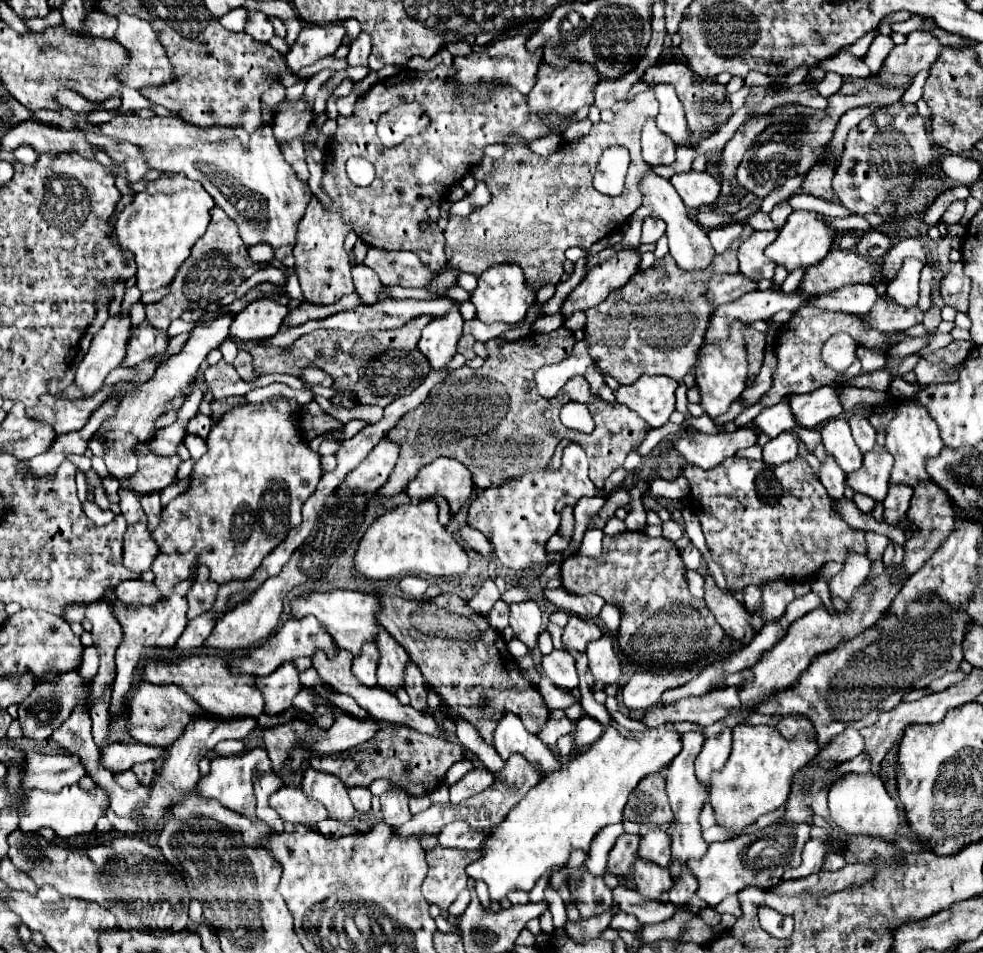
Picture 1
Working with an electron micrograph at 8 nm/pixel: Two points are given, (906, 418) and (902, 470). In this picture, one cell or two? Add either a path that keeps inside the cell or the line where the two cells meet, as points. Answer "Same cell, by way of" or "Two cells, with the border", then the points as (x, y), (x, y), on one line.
Same cell, by way of (907, 445)

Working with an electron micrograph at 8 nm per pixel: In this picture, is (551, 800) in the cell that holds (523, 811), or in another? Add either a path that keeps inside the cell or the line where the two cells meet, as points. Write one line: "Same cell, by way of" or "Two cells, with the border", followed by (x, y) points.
Same cell, by way of (537, 802)

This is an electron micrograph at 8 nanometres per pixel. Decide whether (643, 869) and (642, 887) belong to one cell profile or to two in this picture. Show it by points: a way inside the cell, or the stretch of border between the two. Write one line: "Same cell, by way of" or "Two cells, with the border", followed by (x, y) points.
Same cell, by way of (647, 878)

